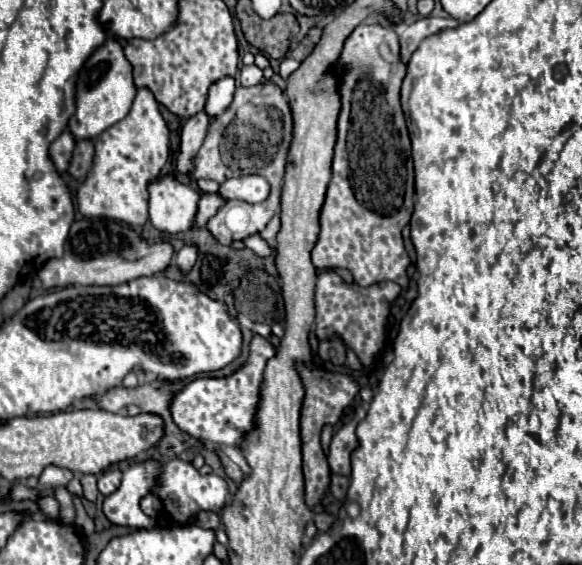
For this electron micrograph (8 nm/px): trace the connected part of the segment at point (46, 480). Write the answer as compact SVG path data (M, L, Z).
M48 466L48 468L40 474L38 484L40 484L40 488L42 488L42 490L46 490L46 488L66 486L70 480L72 480L72 472L70 472L70 470L56 468L56 466Z

